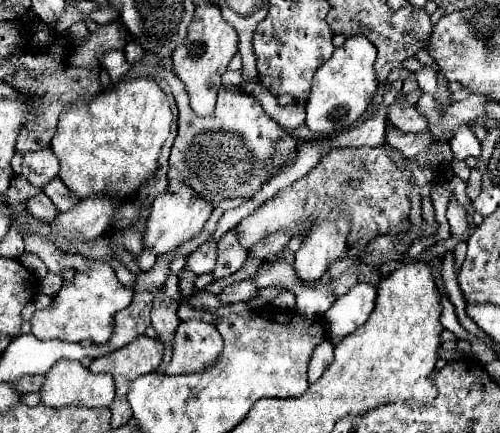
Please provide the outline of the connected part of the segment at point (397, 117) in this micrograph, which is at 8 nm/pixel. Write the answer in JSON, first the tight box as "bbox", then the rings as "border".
{"bbox":[387,95,427,133],"border":[[[404,95],[401,99],[401,107],[397,103],[397,97],[395,101],[389,106],[387,112],[387,119],[395,127],[399,127],[401,131],[411,131],[411,133],[421,133],[421,131],[427,131],[427,119],[413,107],[407,107],[407,104],[404,104]]]}

